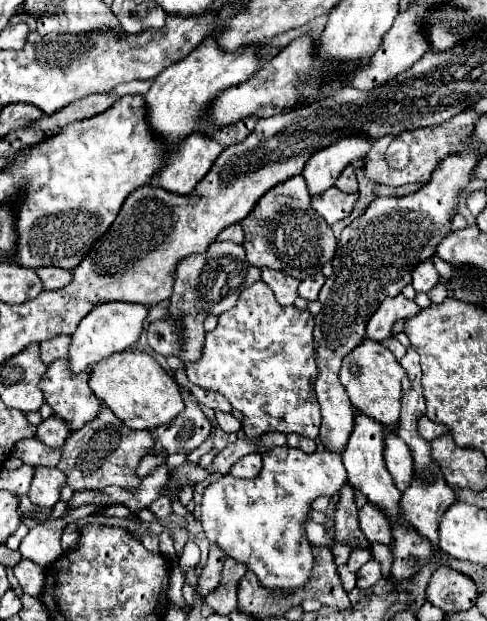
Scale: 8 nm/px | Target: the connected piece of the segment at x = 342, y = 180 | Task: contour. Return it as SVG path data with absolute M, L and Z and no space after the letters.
M347 166L347 168L341 172L341 176L339 176L339 180L337 180L335 186L337 186L339 190L343 190L343 192L357 192L357 176L355 176L353 166Z

